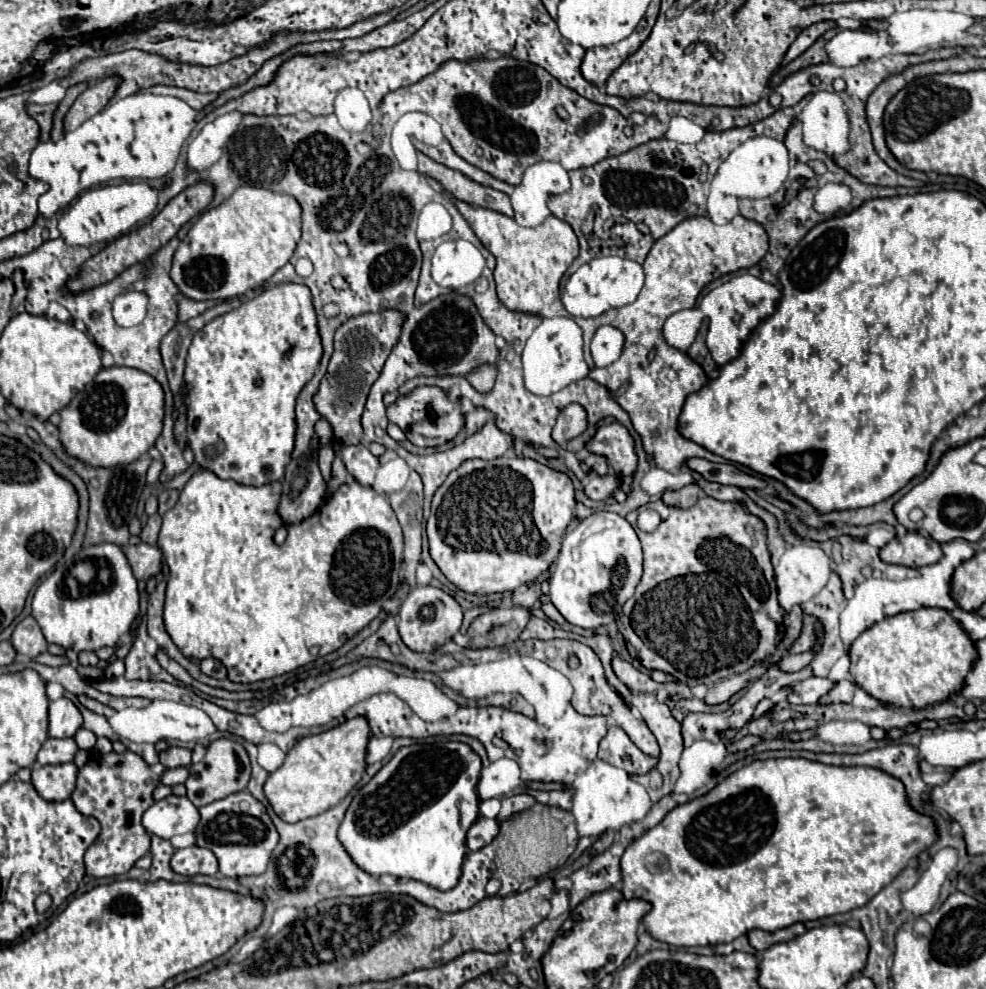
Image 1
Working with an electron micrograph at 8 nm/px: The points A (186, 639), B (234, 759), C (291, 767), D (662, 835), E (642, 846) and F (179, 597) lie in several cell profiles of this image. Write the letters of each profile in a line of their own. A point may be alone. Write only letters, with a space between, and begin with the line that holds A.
A F
B
C
D E

